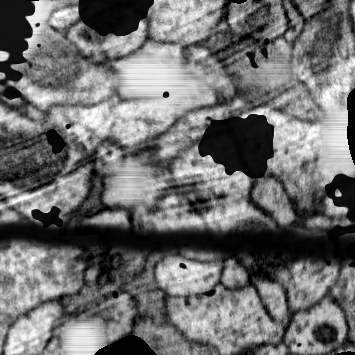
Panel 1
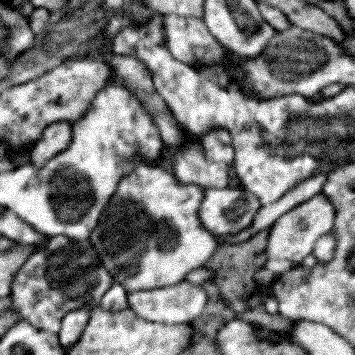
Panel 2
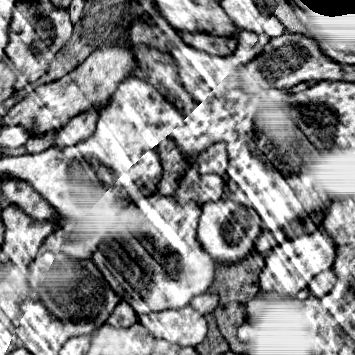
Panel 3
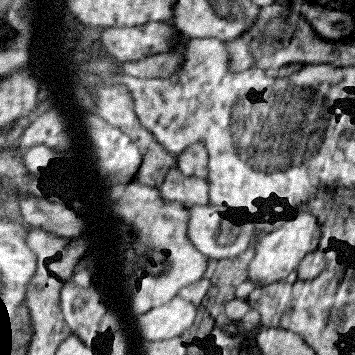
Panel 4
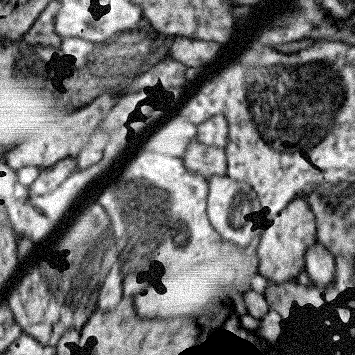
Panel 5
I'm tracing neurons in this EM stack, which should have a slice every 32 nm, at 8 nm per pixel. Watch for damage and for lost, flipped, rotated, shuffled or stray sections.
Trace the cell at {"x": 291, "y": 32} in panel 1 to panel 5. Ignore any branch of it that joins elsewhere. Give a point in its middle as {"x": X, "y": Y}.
{"x": 41, "y": 35}

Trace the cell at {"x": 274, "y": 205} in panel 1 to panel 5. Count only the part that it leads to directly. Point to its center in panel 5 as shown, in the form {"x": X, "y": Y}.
{"x": 89, "y": 155}

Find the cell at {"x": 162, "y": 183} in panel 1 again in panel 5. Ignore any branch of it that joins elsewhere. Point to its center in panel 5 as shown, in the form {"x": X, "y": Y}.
{"x": 204, "y": 161}

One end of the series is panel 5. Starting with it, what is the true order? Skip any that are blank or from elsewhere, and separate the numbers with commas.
5, 4, 3, 2, 1

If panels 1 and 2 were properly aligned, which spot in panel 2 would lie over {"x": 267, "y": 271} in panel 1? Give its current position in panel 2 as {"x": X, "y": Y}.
{"x": 83, "y": 297}

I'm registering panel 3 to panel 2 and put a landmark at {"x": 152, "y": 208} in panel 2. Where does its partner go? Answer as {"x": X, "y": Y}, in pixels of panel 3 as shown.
{"x": 152, "y": 236}

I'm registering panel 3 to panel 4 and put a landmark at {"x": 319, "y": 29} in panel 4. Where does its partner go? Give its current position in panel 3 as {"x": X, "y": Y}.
{"x": 328, "y": 55}

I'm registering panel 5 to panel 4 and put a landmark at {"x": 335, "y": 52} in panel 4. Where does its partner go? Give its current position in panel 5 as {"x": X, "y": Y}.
{"x": 350, "y": 30}

